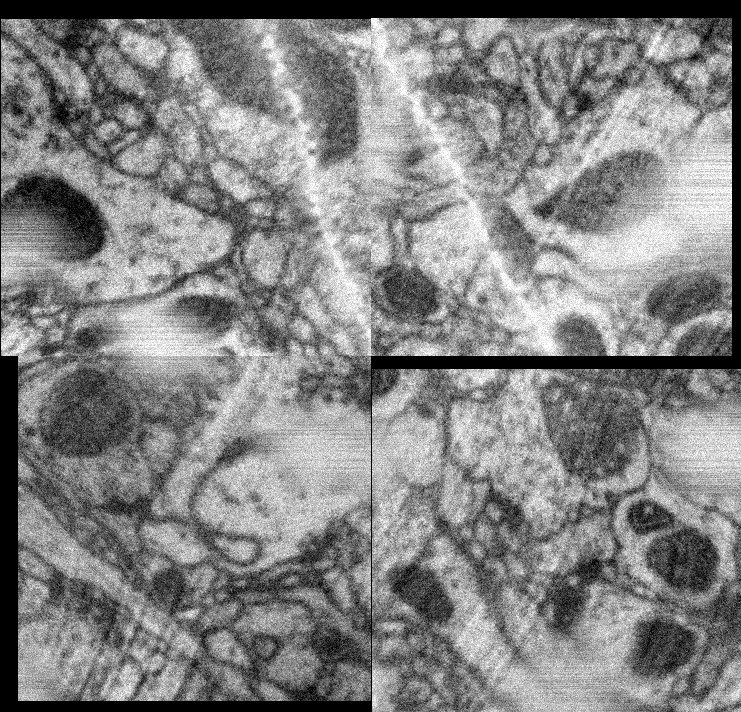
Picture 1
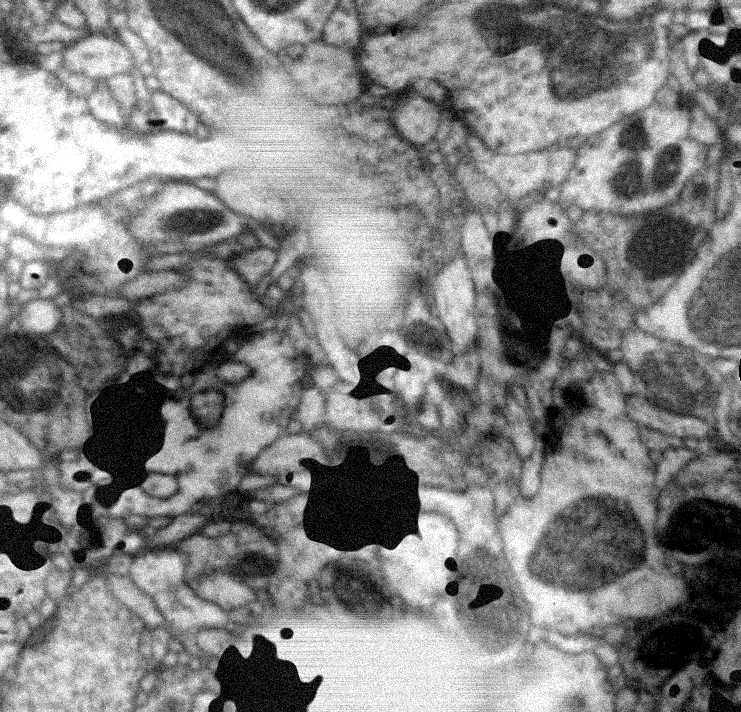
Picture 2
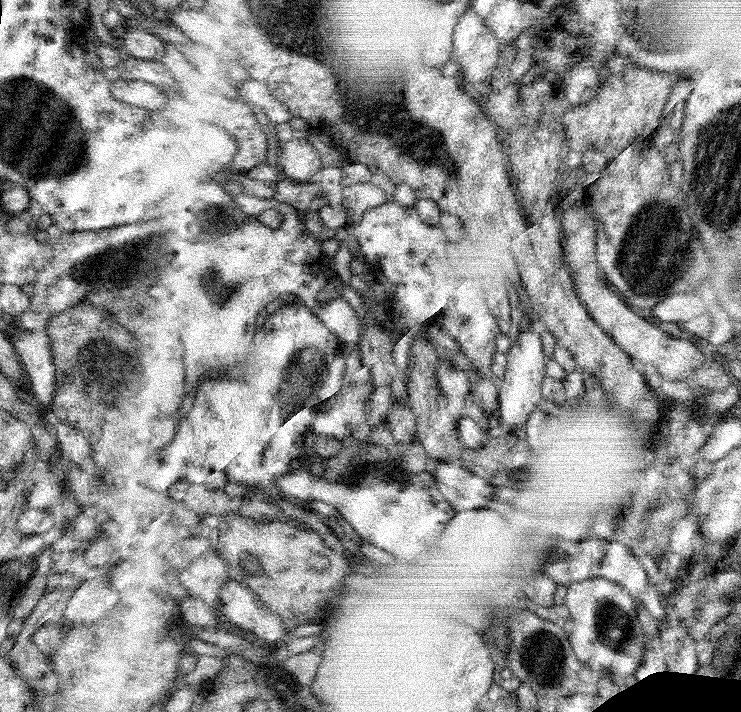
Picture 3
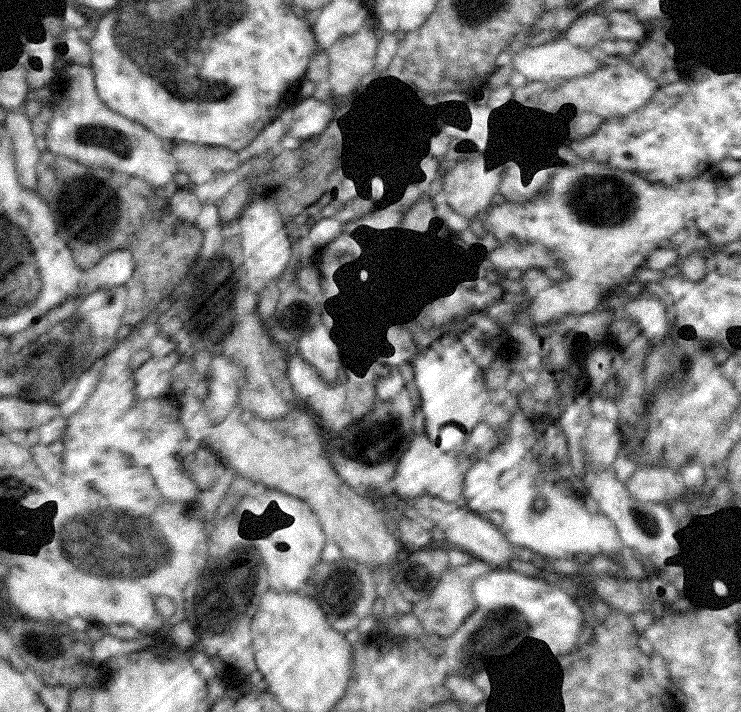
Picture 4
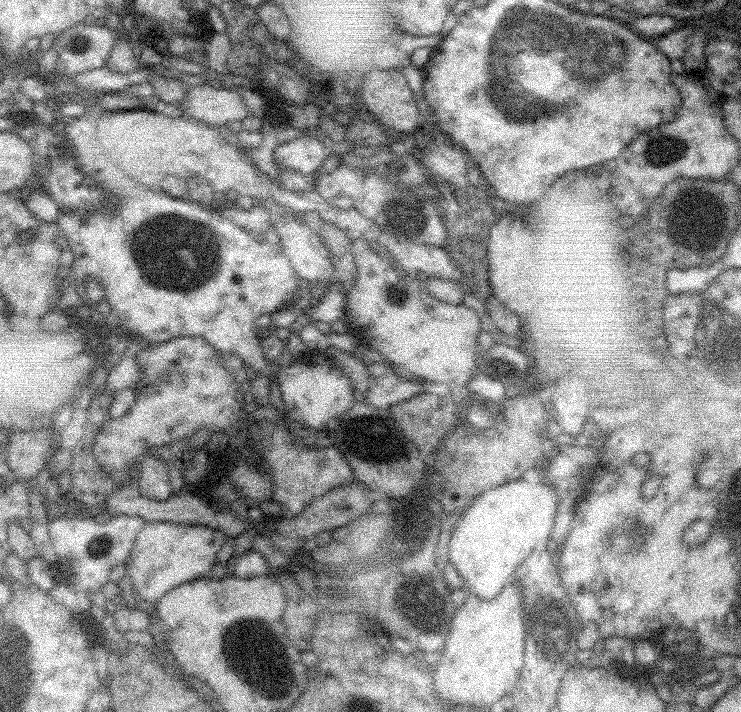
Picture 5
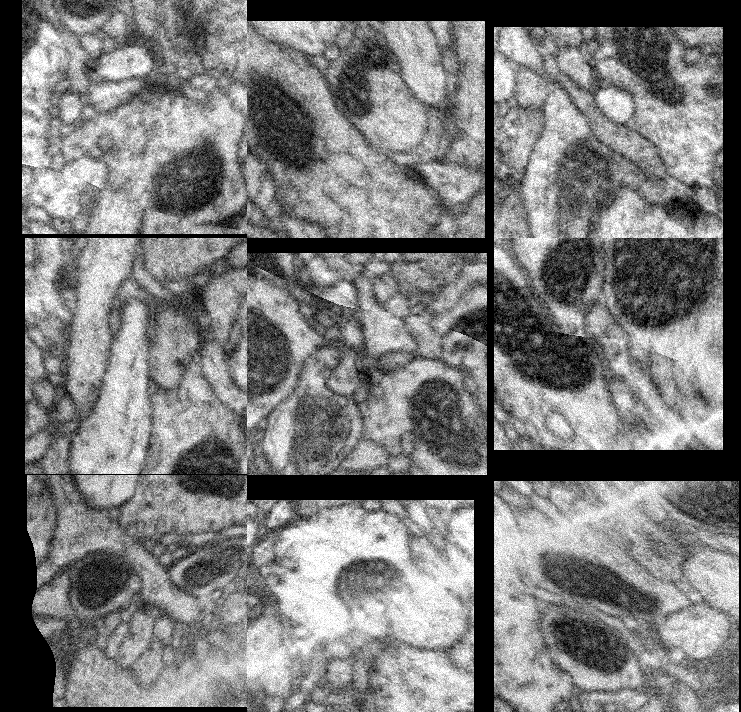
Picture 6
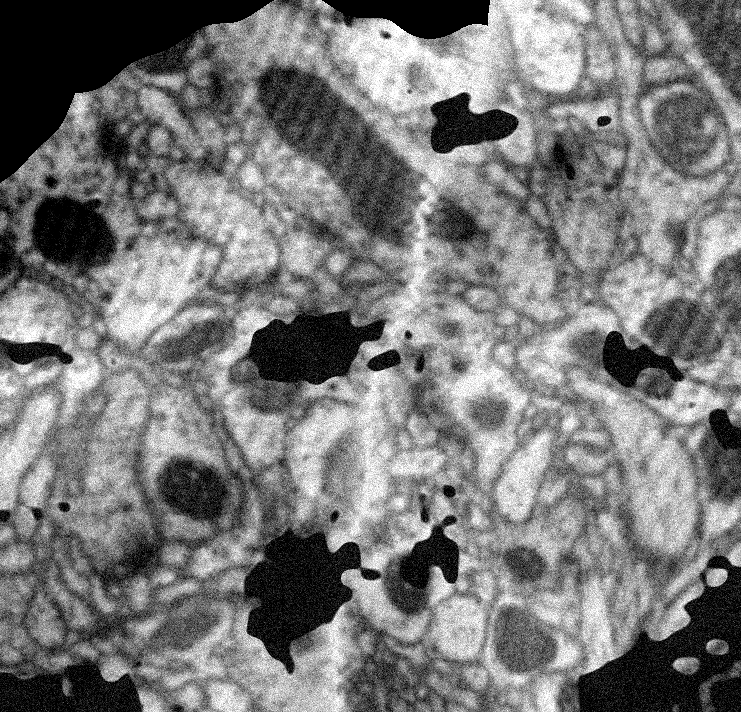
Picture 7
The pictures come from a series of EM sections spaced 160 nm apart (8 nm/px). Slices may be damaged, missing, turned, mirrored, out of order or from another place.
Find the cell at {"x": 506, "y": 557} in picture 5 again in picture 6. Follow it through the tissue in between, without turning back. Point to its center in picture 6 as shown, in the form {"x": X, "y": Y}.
{"x": 431, "y": 622}

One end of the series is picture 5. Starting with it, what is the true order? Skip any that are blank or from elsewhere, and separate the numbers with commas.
5, 4, 2, 1, 3, 7, 6

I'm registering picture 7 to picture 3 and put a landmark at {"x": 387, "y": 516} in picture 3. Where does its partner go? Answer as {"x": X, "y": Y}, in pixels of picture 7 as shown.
{"x": 396, "y": 594}

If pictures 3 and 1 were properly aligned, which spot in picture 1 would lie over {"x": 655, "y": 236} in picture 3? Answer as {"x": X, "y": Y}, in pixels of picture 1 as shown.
{"x": 646, "y": 632}

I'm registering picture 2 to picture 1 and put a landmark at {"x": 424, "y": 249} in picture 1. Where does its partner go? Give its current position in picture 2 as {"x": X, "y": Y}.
{"x": 388, "y": 558}

